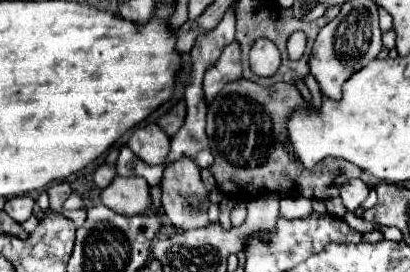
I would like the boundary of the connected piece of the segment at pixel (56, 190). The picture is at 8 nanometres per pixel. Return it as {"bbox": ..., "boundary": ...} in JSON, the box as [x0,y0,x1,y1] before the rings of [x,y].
{"bbox":[47,181,71,211],"boundary":[[[63,181],[63,183],[55,183],[55,185],[51,185],[49,189],[47,189],[47,195],[49,195],[49,199],[51,199],[51,209],[53,211],[61,211],[63,209],[63,203],[65,203],[65,199],[71,195],[71,185],[67,183],[67,181]]]}

